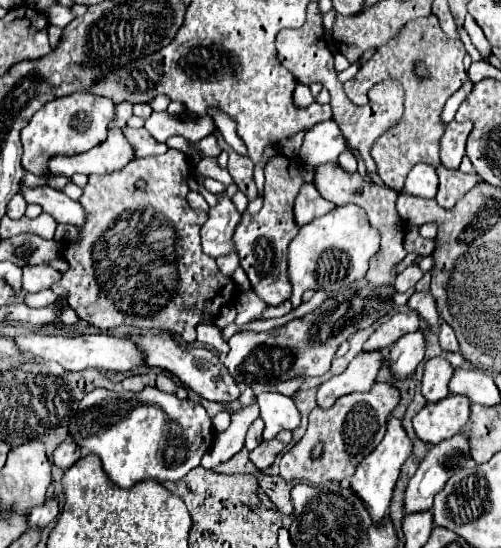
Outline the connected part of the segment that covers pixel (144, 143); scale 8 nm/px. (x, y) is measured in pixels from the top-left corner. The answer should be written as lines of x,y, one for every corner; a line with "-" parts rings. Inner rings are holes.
124,128
124,134
126,134
128,140
138,148
138,156
140,156
140,154
146,154
146,152
150,152
150,154
162,154
162,150
164,150
164,146
158,144
154,138
148,138
146,130
140,132
140,130
-
152,142
156,142
156,144
152,144

